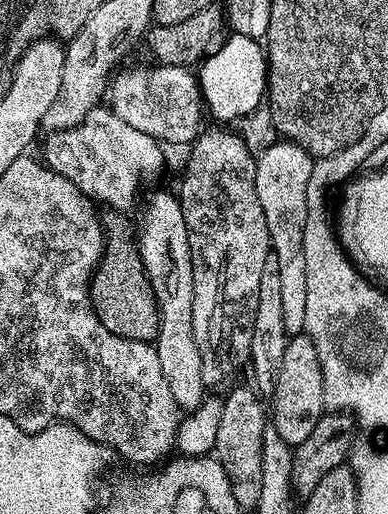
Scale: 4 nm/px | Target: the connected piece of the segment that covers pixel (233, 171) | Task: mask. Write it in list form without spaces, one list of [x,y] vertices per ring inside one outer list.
[[[219,125],[200,130],[199,136],[194,143],[190,144],[191,156],[187,159],[187,172],[183,175],[183,188],[177,191],[181,209],[184,211],[185,225],[188,226],[189,249],[192,255],[193,269],[193,303],[192,321],[193,335],[197,341],[198,352],[201,355],[201,377],[204,378],[204,385],[207,389],[219,387],[226,379],[231,379],[242,367],[248,366],[251,357],[251,338],[253,337],[253,320],[257,317],[257,293],[261,289],[261,273],[265,269],[265,261],[272,254],[273,248],[269,237],[269,225],[265,221],[265,213],[261,209],[261,201],[257,197],[257,185],[255,184],[256,156],[246,147],[241,135],[234,130],[222,131]]]

